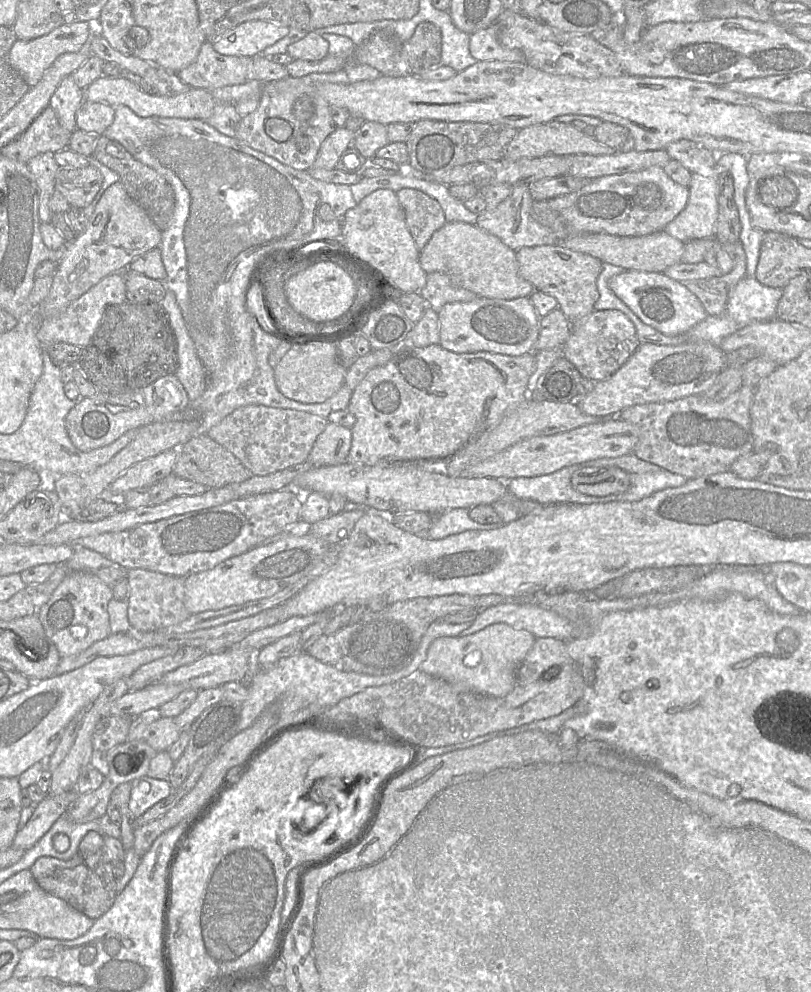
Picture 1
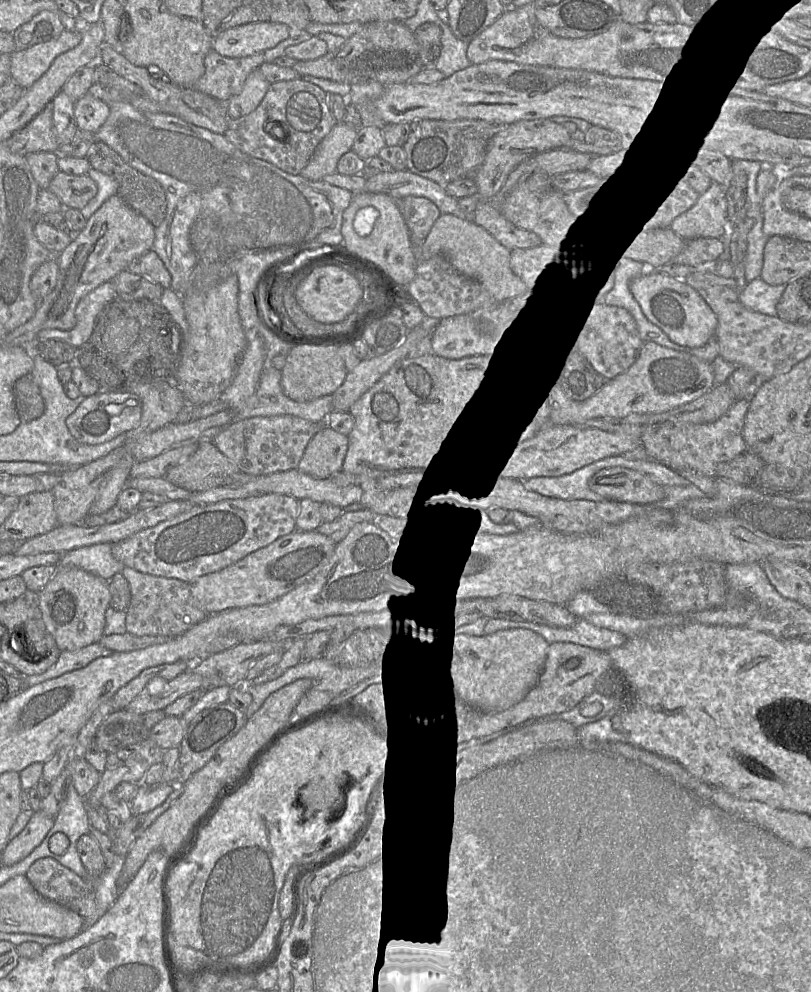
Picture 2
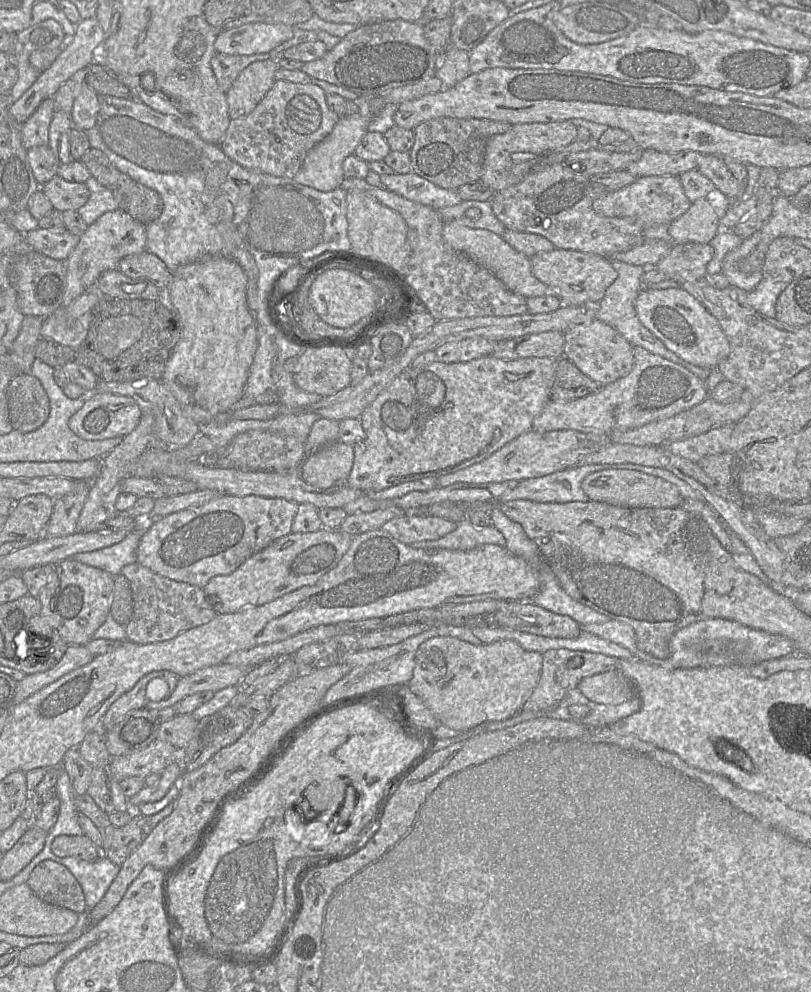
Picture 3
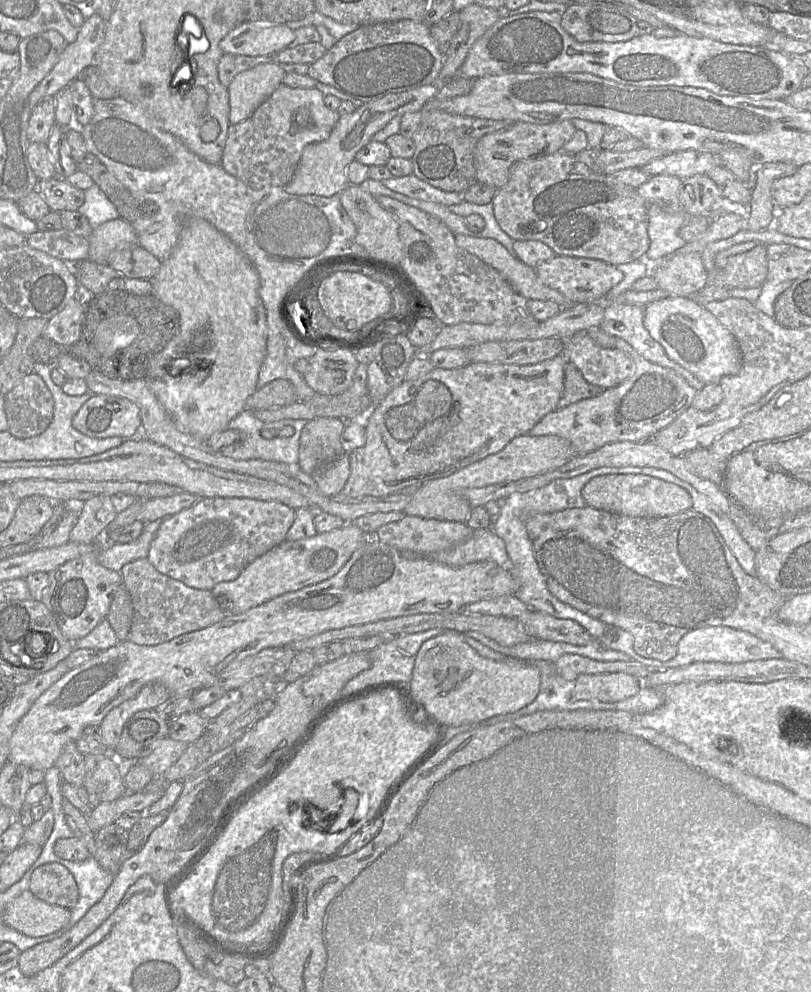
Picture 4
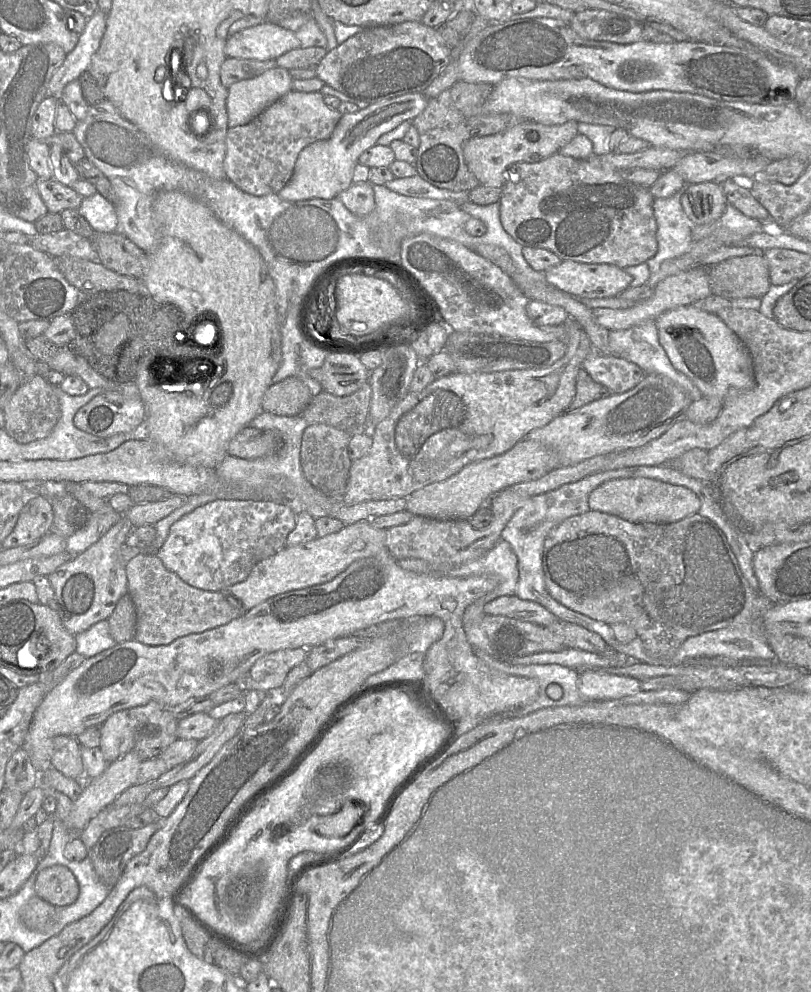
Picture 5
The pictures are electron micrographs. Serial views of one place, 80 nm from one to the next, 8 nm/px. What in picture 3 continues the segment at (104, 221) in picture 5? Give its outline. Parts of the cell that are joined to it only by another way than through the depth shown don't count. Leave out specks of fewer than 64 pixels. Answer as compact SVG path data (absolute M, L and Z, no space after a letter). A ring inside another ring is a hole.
M91 176L85 183L90 191L90 197L77 212L89 226L101 215L119 209L119 206L113 193L100 184L95 177Z

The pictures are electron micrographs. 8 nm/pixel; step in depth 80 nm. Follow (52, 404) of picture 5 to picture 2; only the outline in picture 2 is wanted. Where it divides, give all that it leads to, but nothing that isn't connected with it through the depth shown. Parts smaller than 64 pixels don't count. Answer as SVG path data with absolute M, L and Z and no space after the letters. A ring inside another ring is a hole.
M30 375L19 378L12 387L15 408L20 424L38 419L44 411L44 400L39 387Z

